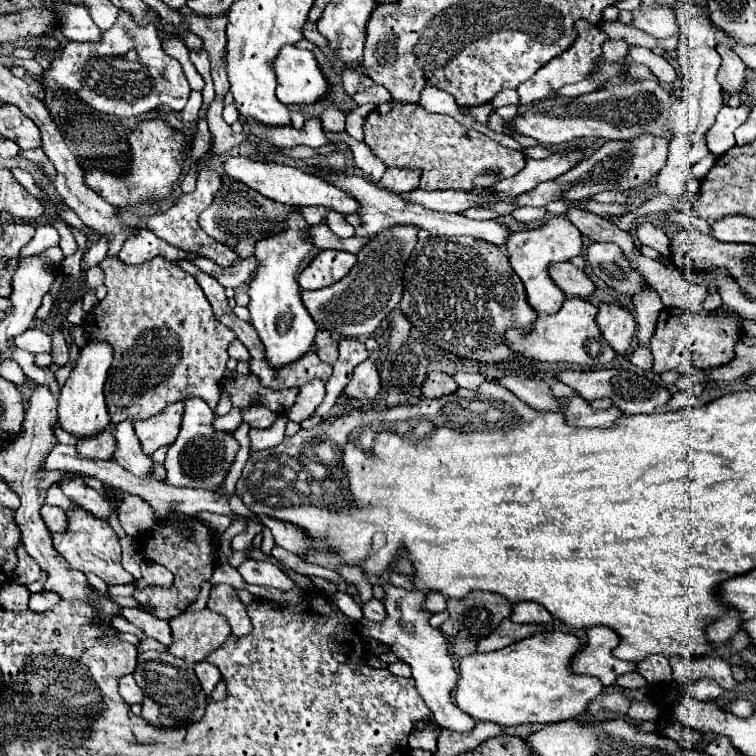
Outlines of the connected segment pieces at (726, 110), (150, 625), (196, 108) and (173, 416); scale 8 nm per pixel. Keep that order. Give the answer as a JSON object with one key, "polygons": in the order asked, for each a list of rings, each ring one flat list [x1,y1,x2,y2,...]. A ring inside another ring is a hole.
{"polygons":[[[722,105,720,113,716,117,716,123,710,127,710,133,706,133,708,149,718,155,732,149,736,145,734,131,736,131,736,127,740,127,748,119,750,111,752,111,750,105,740,105,740,107]],[[122,609,122,615,126,621,130,621,132,625,140,627,146,635,158,639,162,645,170,645,172,637,170,637,170,625,166,619,158,619,150,613,144,613,140,609]],[[191,91,188,102,180,114,184,121,194,123,198,119,203,100,201,92]],[[184,399,168,405,162,413,150,419,134,423,136,437,142,441,142,451,146,455,152,455,158,447,172,445,176,441,182,421,182,409,184,409]]]}

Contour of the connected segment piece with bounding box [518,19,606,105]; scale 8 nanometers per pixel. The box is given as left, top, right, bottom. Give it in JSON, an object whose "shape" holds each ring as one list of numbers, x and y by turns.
{"shape":[[578,19,574,27,576,27,578,37,574,39,572,47,566,49,564,53,560,53,558,57,554,57,554,61,548,61,538,73,534,73,534,77,530,77,528,81,524,81,524,83,518,87,520,103,526,103,526,105,528,105,528,103,534,103,534,101,540,101,540,99,548,99,548,97,554,95,562,85,578,83,578,81,586,79,588,73,596,67,596,59,598,59,600,53,602,53,602,43,606,41,606,33,600,29,600,25,588,23,586,19]]}

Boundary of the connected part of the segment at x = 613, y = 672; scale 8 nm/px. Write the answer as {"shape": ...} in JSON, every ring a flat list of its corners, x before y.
{"shape":[[600,625,588,629,586,635,586,645,570,659,570,673,596,677,604,687,610,687,618,675,638,669,638,663,622,661,612,655,612,649,618,645,618,635,612,629]]}

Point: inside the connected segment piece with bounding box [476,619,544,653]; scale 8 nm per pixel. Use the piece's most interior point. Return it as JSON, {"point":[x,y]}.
{"point":[507,633]}

